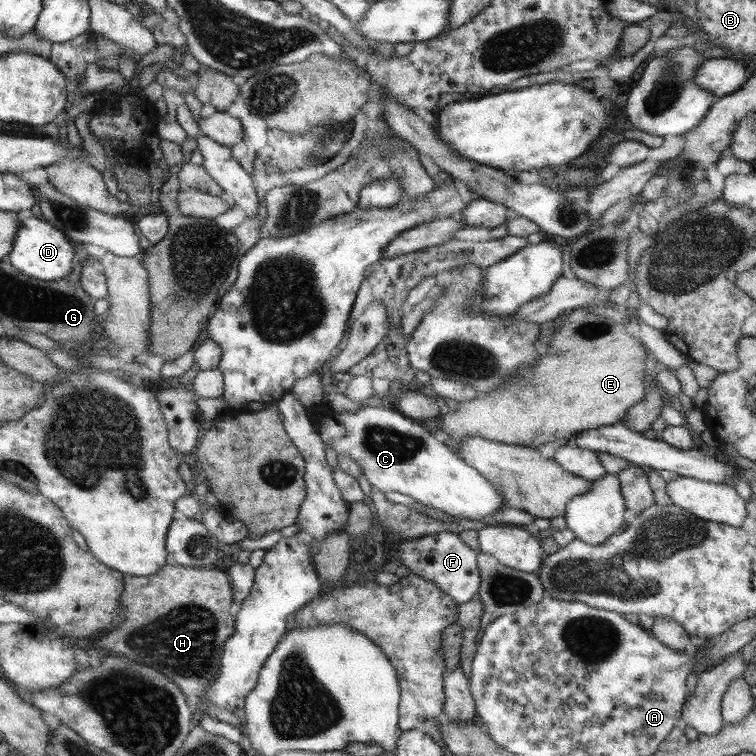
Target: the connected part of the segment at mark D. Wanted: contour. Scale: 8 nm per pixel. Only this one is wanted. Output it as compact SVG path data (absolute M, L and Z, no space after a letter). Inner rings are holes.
M32 217L20 219L20 232L18 232L16 246L10 254L10 258L24 274L28 274L36 280L44 280L44 282L62 280L72 272L74 254L76 252L74 252L74 246L70 244L70 240L48 221Z

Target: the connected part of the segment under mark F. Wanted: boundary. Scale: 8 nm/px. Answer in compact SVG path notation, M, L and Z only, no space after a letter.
M442 531L422 538L408 539L399 546L397 553L402 559L402 565L406 566L410 573L436 583L436 586L448 593L456 603L461 605L477 598L480 590L480 571L476 563L478 554L470 545L464 543L458 534Z

